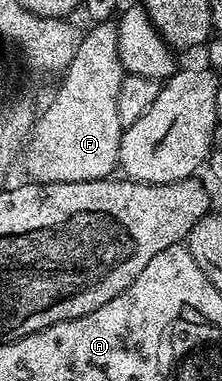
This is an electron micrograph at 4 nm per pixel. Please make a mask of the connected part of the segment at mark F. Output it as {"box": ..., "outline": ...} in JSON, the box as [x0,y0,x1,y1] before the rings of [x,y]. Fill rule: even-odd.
{"box":[23,21,123,182],"outline":[[[112,21],[88,27],[71,64],[60,75],[61,87],[45,111],[36,115],[23,147],[23,162],[34,182],[94,182],[118,169],[123,129],[119,120],[119,84],[123,77],[117,28]]]}

